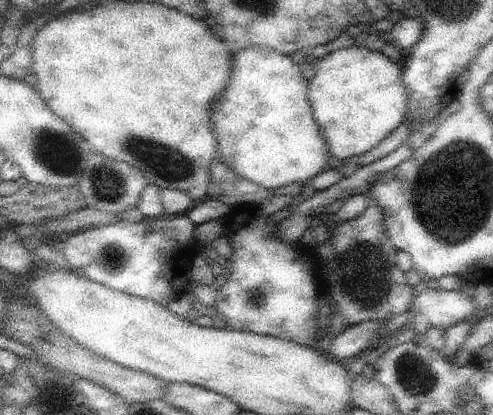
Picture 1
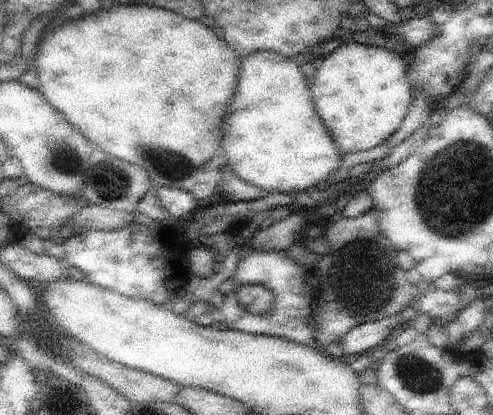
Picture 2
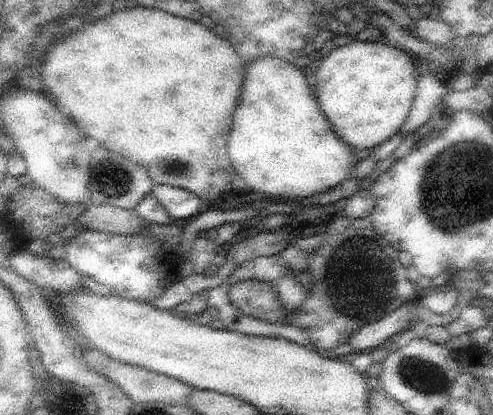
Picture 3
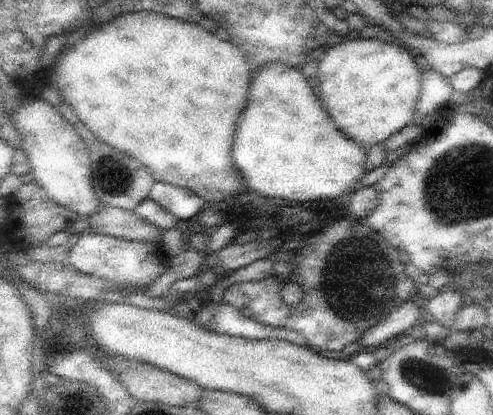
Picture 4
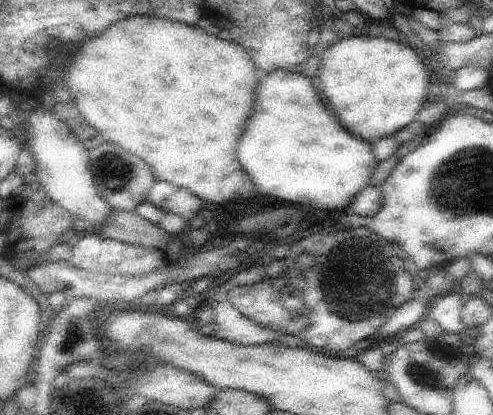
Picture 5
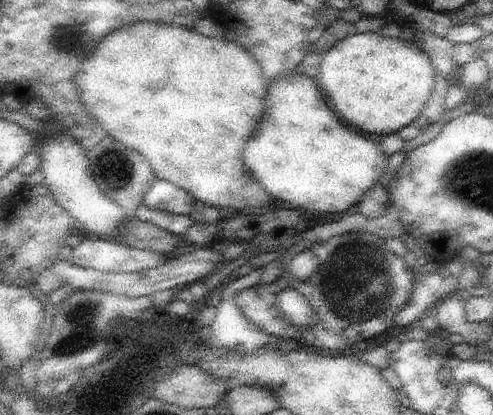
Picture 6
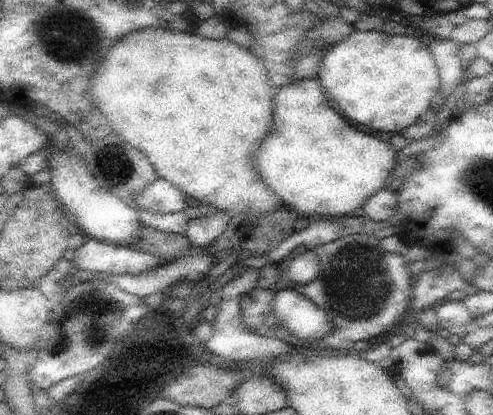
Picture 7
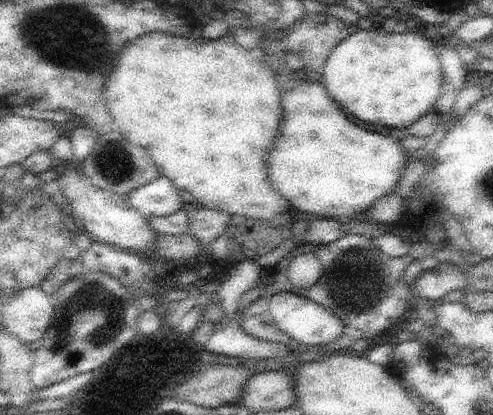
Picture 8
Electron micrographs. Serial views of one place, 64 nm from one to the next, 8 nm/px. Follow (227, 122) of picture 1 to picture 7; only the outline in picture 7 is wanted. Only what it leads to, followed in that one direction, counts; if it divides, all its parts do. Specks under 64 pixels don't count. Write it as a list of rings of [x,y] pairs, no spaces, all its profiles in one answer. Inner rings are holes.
[[[311,78],[311,80],[293,80],[291,84],[283,86],[281,90],[277,90],[275,94],[275,120],[273,120],[273,128],[271,128],[271,134],[267,136],[267,140],[261,144],[261,150],[255,154],[255,166],[259,170],[259,174],[263,176],[263,180],[267,182],[267,186],[271,188],[271,192],[275,192],[281,200],[283,200],[283,206],[291,208],[291,210],[297,210],[299,216],[313,216],[313,214],[319,214],[321,218],[325,216],[333,216],[333,218],[349,218],[357,208],[363,208],[367,204],[367,200],[371,200],[379,190],[387,188],[389,186],[389,174],[395,172],[397,168],[397,160],[399,160],[399,154],[393,150],[393,146],[389,142],[383,142],[375,136],[369,136],[369,134],[363,134],[361,130],[357,130],[355,126],[351,126],[347,122],[347,118],[343,118],[343,114],[335,108],[335,104],[329,100],[325,88],[321,86],[319,78]]]

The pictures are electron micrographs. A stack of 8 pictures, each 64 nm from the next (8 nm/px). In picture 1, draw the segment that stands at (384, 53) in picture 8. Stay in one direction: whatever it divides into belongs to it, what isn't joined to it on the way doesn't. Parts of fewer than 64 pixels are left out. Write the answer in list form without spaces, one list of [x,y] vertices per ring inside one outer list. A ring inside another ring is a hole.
[[[343,48],[327,54],[323,60],[315,62],[315,76],[309,80],[309,104],[313,108],[313,116],[323,130],[327,146],[335,162],[349,160],[353,156],[363,156],[379,146],[387,136],[391,136],[407,116],[407,86],[403,82],[403,62],[393,62],[383,52],[375,52],[369,48]]]

